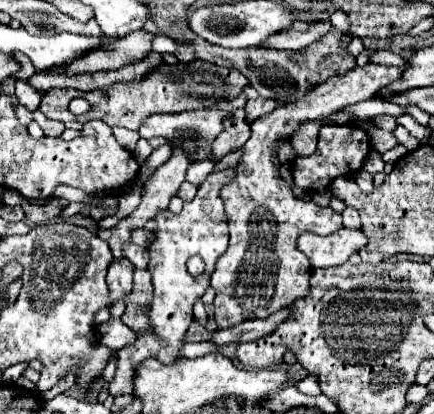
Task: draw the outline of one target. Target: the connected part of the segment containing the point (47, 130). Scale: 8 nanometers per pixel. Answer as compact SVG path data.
M37 109L37 111L33 111L33 119L39 123L39 127L43 129L43 133L45 133L45 135L49 135L49 137L53 137L53 135L57 135L57 137L59 137L59 135L63 133L63 129L65 129L65 123L45 117L39 109Z

